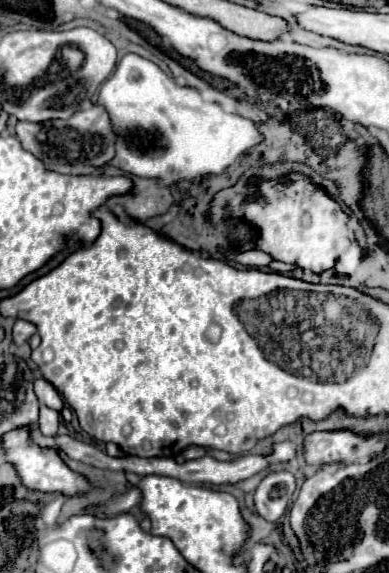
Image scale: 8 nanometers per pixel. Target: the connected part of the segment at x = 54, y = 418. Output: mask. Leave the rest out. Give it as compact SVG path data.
M42 405L40 407L40 431L42 431L42 435L54 437L58 431L58 425L60 425L60 413Z

